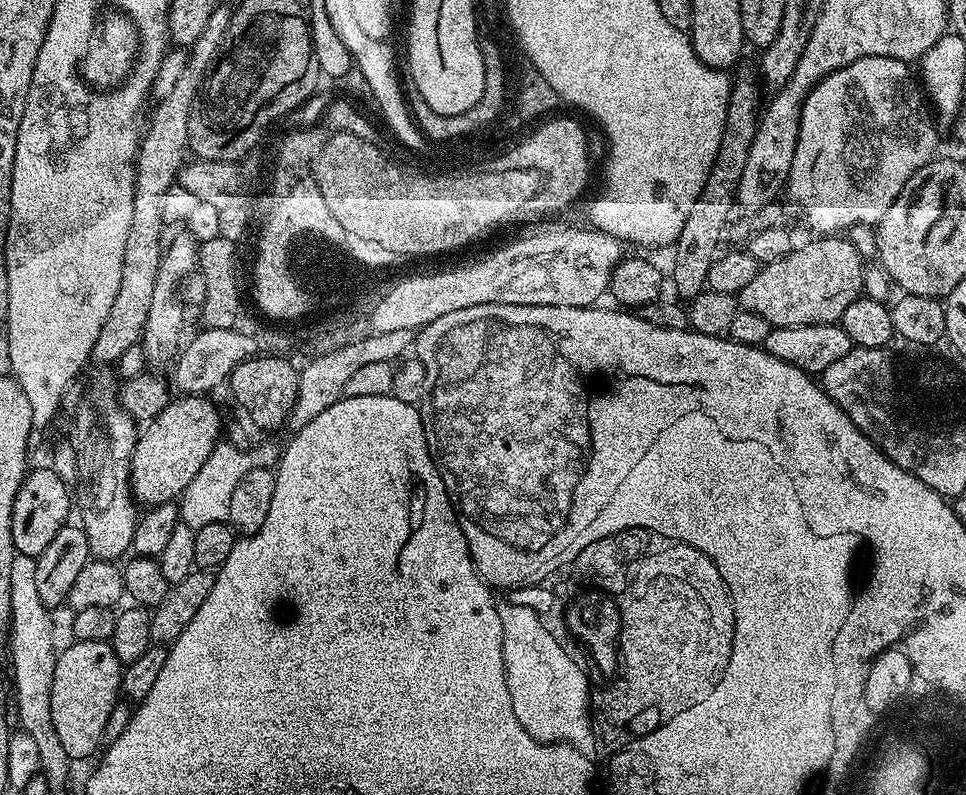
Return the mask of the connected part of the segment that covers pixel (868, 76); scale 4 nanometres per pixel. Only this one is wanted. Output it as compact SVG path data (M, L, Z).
M867 56L866 58L858 58L858 62L850 62L838 70L834 70L828 76L823 76L809 90L808 97L804 100L804 105L800 111L798 144L794 150L794 162L790 166L786 196L789 196L800 207L800 212L804 215L805 222L813 228L813 233L840 234L844 232L842 231L843 228L852 230L857 226L875 226L879 224L880 219L886 214L886 210L890 210L894 198L898 198L898 194L902 194L906 182L910 182L912 175L918 170L922 170L922 166L929 164L937 155L936 128L938 129L938 124L930 111L929 105L926 103L925 93L918 83L913 69L911 72L908 68L911 67L903 60L895 60L885 56Z

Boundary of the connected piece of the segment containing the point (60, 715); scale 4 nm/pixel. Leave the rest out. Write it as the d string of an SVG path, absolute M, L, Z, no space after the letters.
M109 641L69 643L69 648L56 657L54 682L50 690L50 715L54 718L54 731L65 748L69 761L95 757L101 747L102 730L106 730L106 718L121 699L120 677L122 663L115 656Z

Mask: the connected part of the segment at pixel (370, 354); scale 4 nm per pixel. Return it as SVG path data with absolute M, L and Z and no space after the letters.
M390 330L389 333L381 334L367 333L352 340L344 347L335 348L334 351L328 351L324 355L311 357L312 360L299 371L298 398L295 399L288 419L289 426L298 430L308 425L314 418L322 414L322 411L341 399L348 379L361 367L373 362L393 363L405 357L413 347L415 337L415 333L410 330Z

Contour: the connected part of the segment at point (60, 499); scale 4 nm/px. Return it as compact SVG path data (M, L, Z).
M50 466L33 467L25 475L22 486L18 490L18 498L14 498L12 507L12 533L17 553L22 556L40 556L50 542L54 542L54 534L69 523L74 512L74 496L70 487L54 472Z

